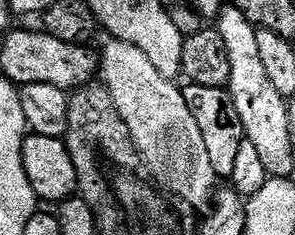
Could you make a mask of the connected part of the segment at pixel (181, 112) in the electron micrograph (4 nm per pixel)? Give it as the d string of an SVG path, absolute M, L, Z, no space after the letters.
M108 40L104 46L104 54L102 50L98 66L102 71L103 85L107 86L112 94L114 108L118 108L118 116L122 116L122 120L126 120L126 124L130 128L130 136L134 140L138 152L144 158L151 181L161 191L171 195L173 199L181 198L182 201L189 202L192 206L205 205L204 207L207 207L213 201L218 179L210 164L210 155L207 152L202 131L198 128L198 120L194 120L194 112L190 108L190 104L186 104L183 89L179 85L176 87L177 83L173 79L162 76L162 72L158 72L158 68L154 68L154 64L150 64L146 52L142 52L134 44Z

